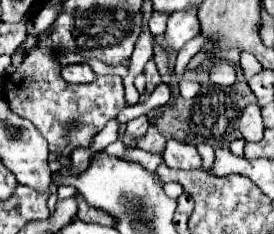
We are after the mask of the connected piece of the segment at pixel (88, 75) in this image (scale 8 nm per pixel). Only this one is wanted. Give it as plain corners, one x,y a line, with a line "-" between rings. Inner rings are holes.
77,63
77,65
67,65
61,69
61,77
67,83
77,83
77,85
87,85
91,81
95,81
95,73
87,63

